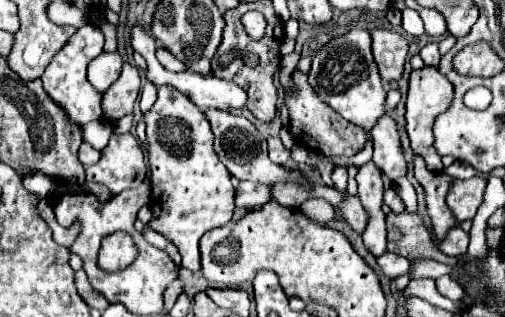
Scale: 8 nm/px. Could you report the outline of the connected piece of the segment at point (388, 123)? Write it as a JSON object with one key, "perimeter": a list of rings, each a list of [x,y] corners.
{"perimeter":[[[386,113],[372,129],[372,160],[392,181],[408,173],[408,163],[402,153],[396,121]]]}

